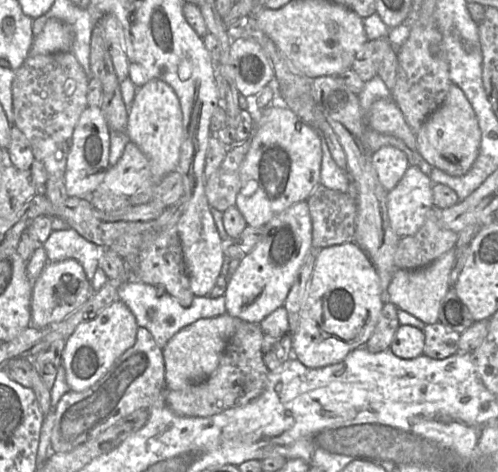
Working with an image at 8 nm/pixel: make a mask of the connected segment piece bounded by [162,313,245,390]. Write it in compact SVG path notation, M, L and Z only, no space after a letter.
M225 313L199 319L177 332L162 348L166 389L182 390L207 379L219 366L221 356L240 322L245 321Z

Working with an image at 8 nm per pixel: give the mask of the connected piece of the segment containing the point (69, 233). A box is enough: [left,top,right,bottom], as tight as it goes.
[42,228,105,281]

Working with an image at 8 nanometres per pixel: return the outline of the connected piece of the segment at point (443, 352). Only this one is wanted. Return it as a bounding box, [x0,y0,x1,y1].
[423,323,460,359]

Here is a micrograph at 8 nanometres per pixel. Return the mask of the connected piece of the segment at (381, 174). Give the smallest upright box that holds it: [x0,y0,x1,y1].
[372,146,410,191]

